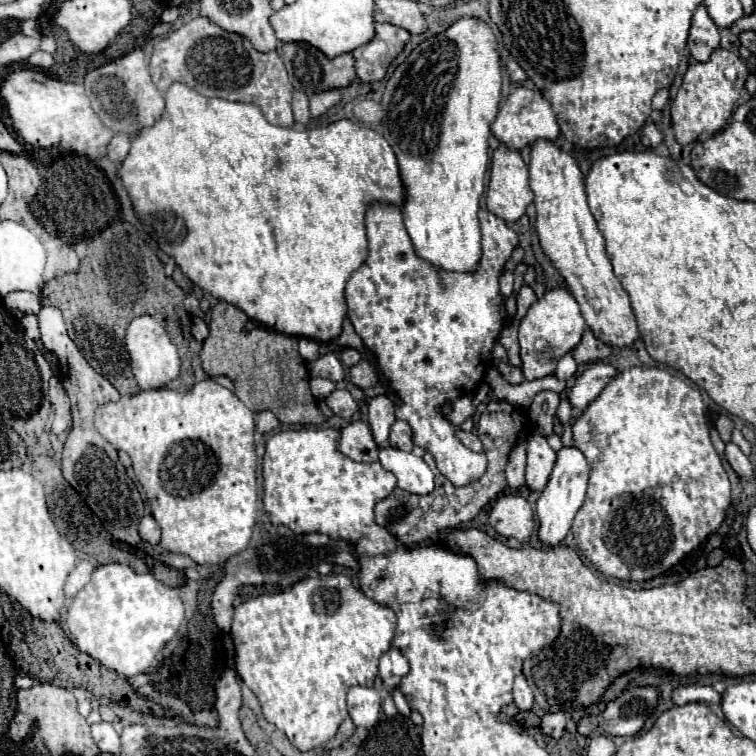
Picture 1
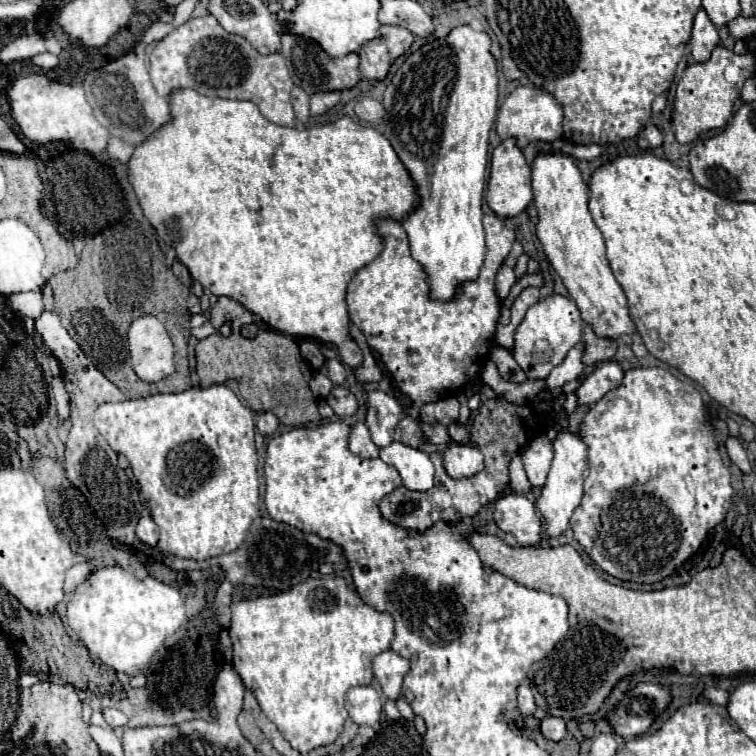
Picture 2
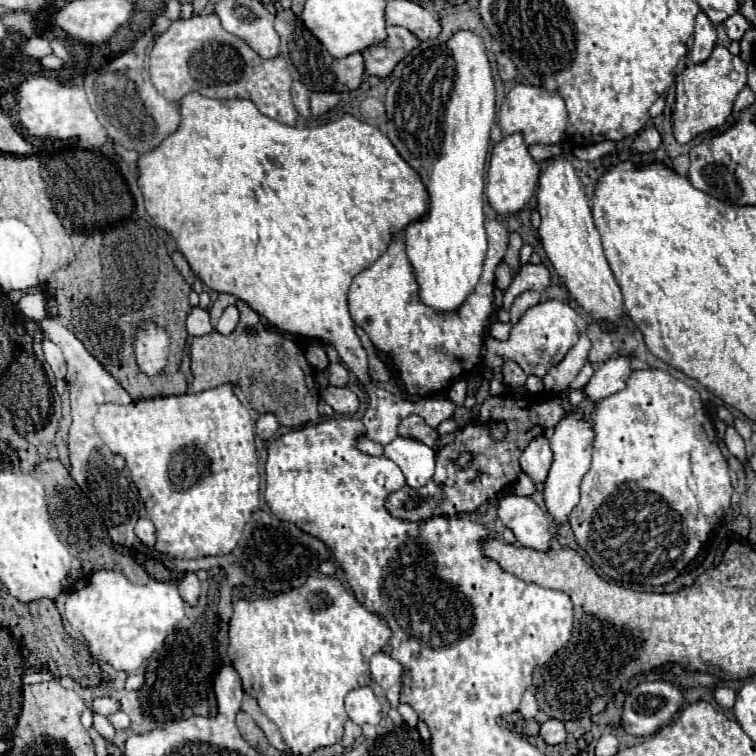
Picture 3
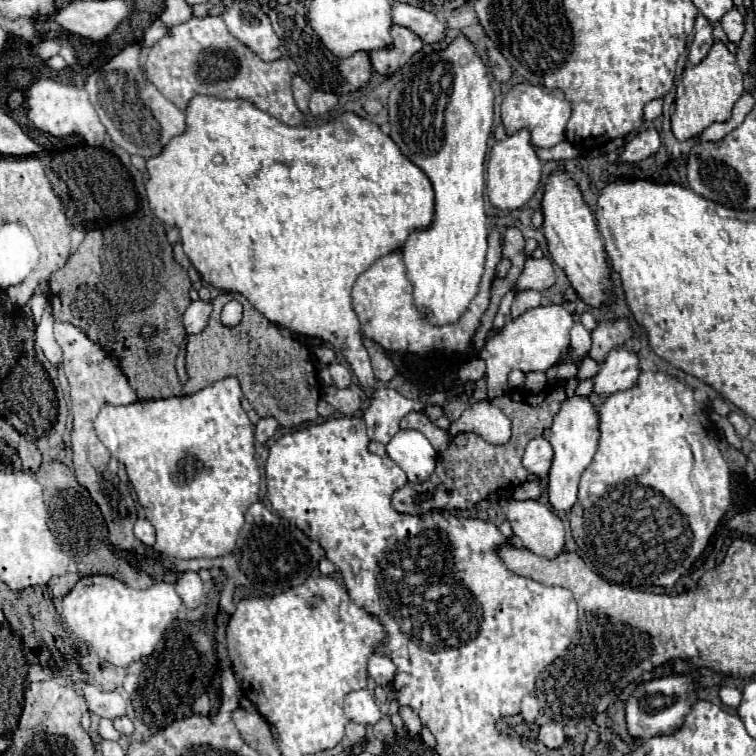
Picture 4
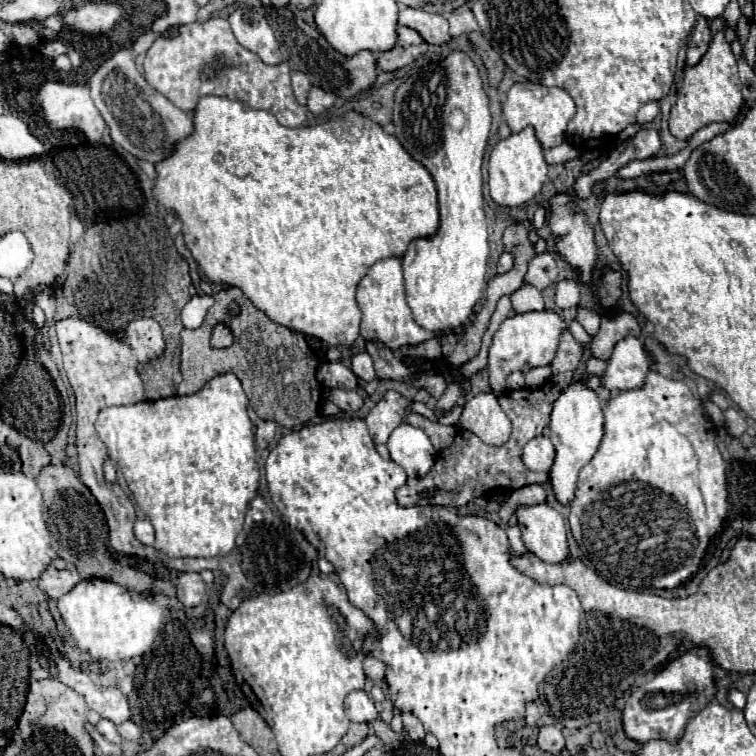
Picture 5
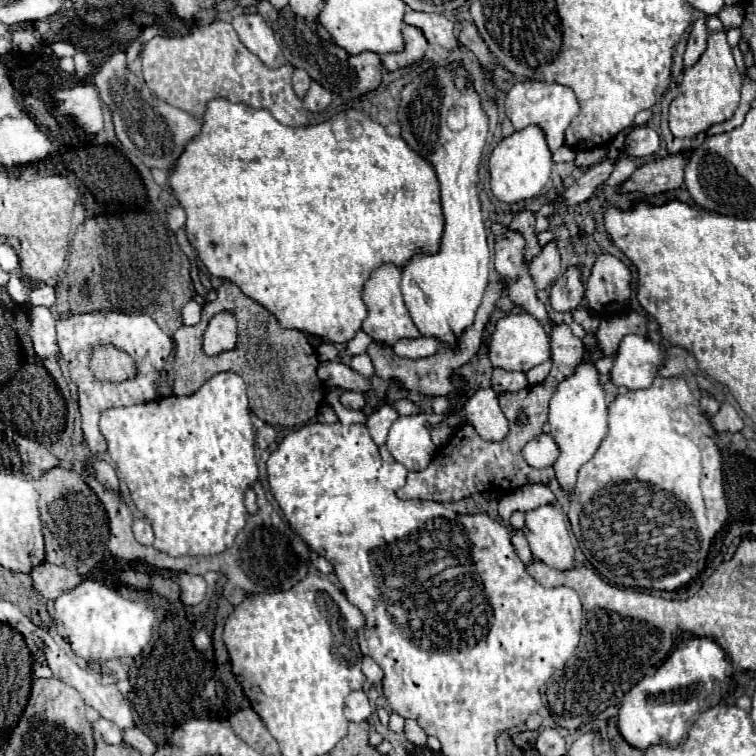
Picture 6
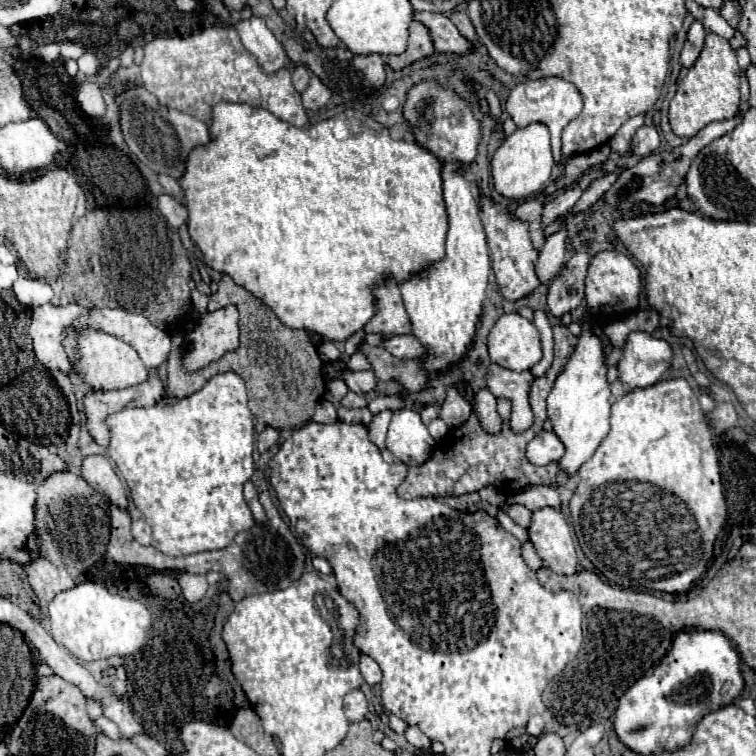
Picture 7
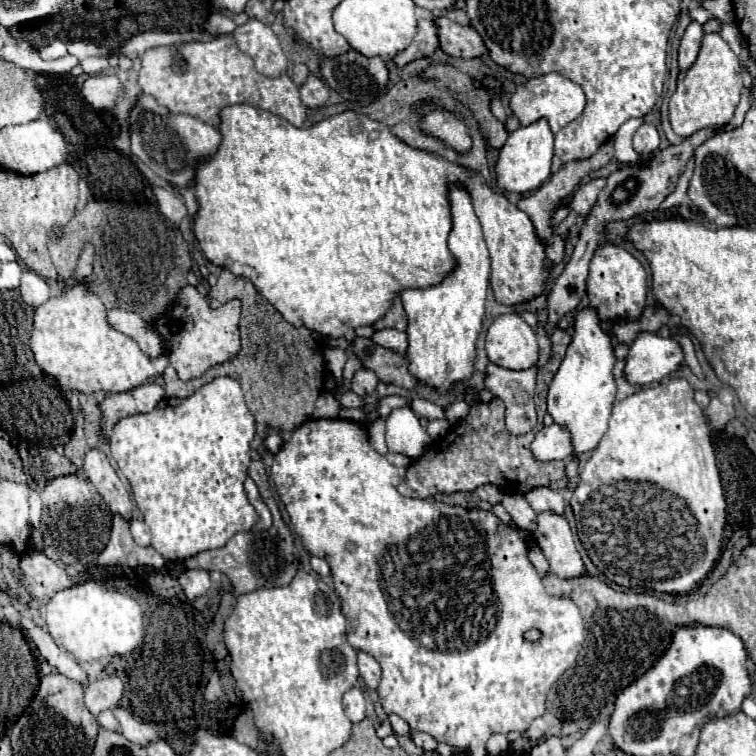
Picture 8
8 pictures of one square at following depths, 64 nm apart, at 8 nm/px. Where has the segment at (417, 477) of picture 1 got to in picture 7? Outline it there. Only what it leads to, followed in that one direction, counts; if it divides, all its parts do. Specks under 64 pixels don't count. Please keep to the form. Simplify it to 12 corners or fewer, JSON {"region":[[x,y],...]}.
{"region":[[416,410],[392,414],[386,448],[404,464],[422,464],[434,438]]}

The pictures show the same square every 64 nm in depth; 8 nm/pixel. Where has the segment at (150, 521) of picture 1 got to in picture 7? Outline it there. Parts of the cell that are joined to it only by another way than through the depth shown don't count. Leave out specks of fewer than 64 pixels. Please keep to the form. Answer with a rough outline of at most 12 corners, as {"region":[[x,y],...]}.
{"region":[[146,520],[132,522],[138,544],[150,546],[152,530]]}

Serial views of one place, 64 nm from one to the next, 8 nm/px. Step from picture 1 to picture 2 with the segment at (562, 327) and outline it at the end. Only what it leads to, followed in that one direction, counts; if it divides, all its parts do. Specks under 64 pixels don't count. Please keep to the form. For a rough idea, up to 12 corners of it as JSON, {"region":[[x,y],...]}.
{"region":[[560,294],[528,308],[510,354],[546,378],[582,340],[580,312]]}

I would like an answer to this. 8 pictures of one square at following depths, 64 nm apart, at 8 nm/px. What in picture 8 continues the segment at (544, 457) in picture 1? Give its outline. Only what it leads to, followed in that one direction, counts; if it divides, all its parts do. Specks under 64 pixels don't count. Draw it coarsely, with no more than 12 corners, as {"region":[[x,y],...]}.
{"region":[[560,424],[544,426],[532,454],[542,460],[572,456],[570,432]]}

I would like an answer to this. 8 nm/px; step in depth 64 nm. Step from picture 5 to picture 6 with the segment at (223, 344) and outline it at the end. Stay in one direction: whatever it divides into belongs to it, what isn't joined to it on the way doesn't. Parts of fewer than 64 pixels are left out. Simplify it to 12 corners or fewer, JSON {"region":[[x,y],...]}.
{"region":[[220,312],[208,322],[206,356],[236,348],[236,318]]}

